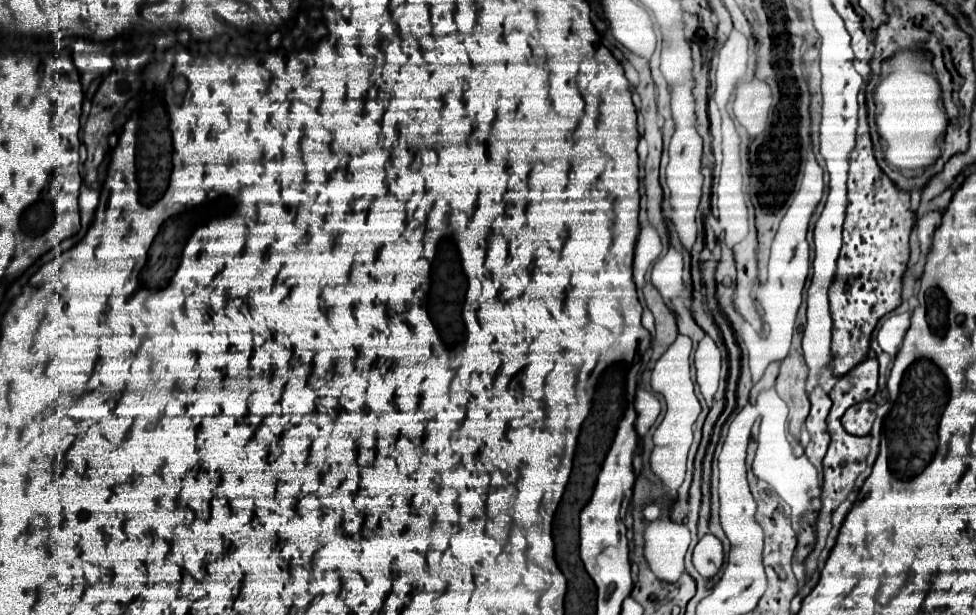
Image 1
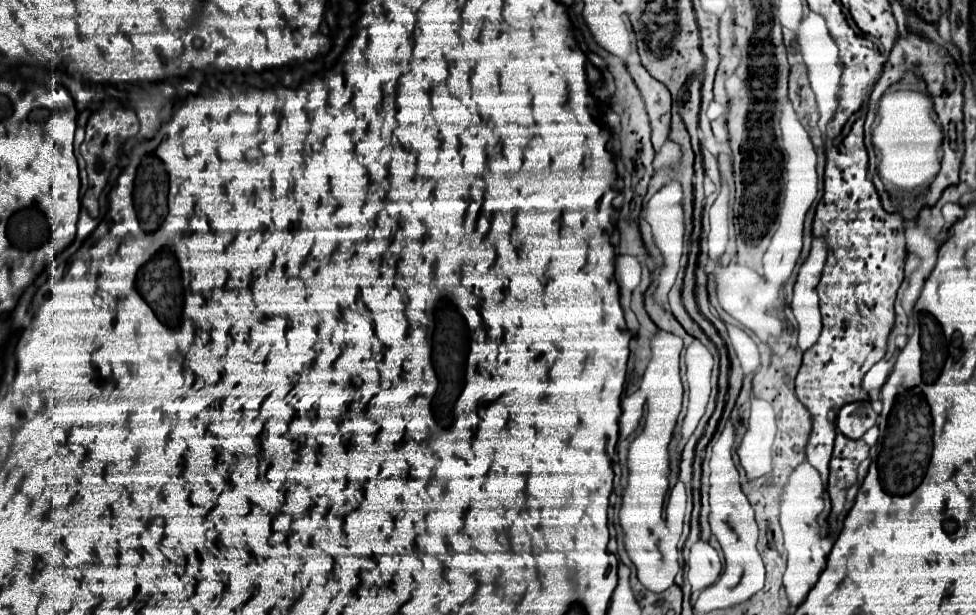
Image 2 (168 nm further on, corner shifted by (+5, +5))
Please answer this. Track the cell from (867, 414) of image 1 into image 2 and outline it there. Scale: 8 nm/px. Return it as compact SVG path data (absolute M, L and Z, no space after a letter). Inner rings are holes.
M851 402L845 404L837 414L837 428L843 436L859 440L877 420L877 414L871 410L869 402Z

